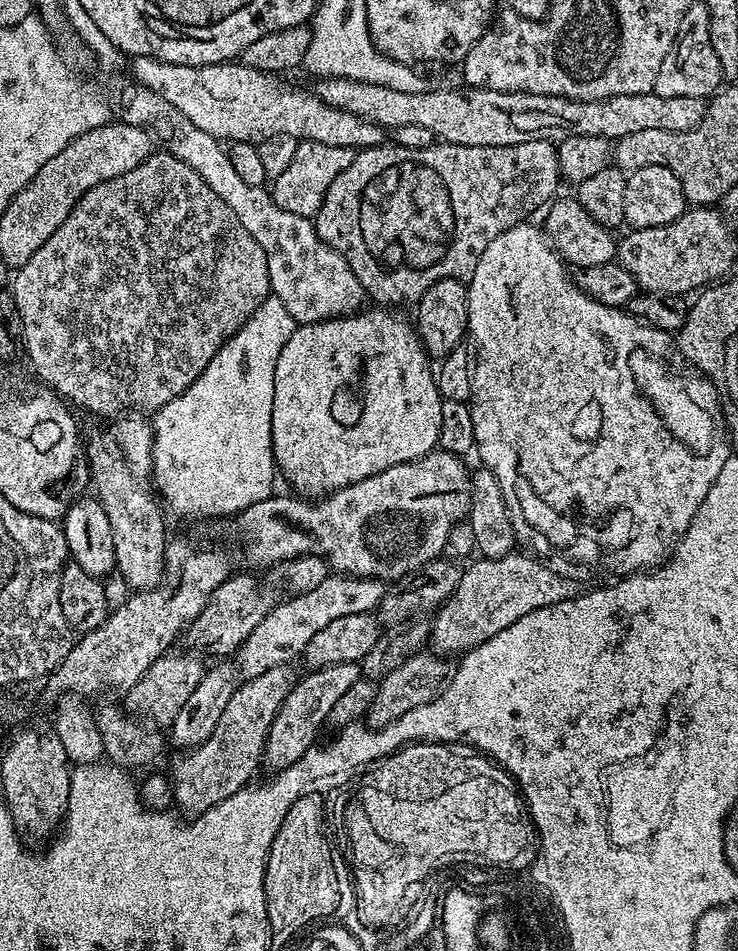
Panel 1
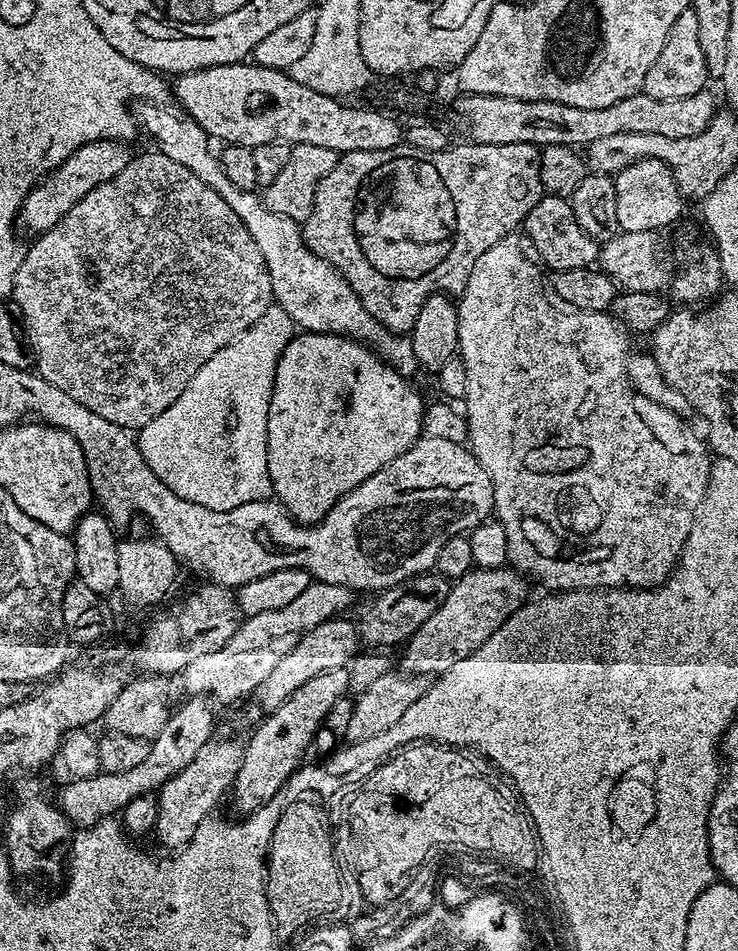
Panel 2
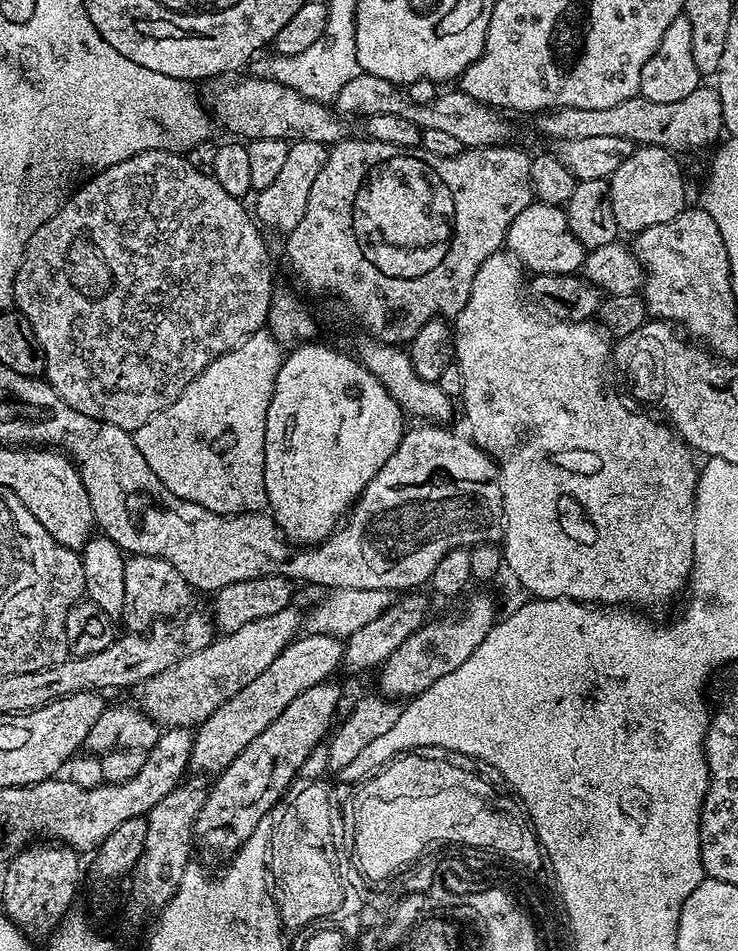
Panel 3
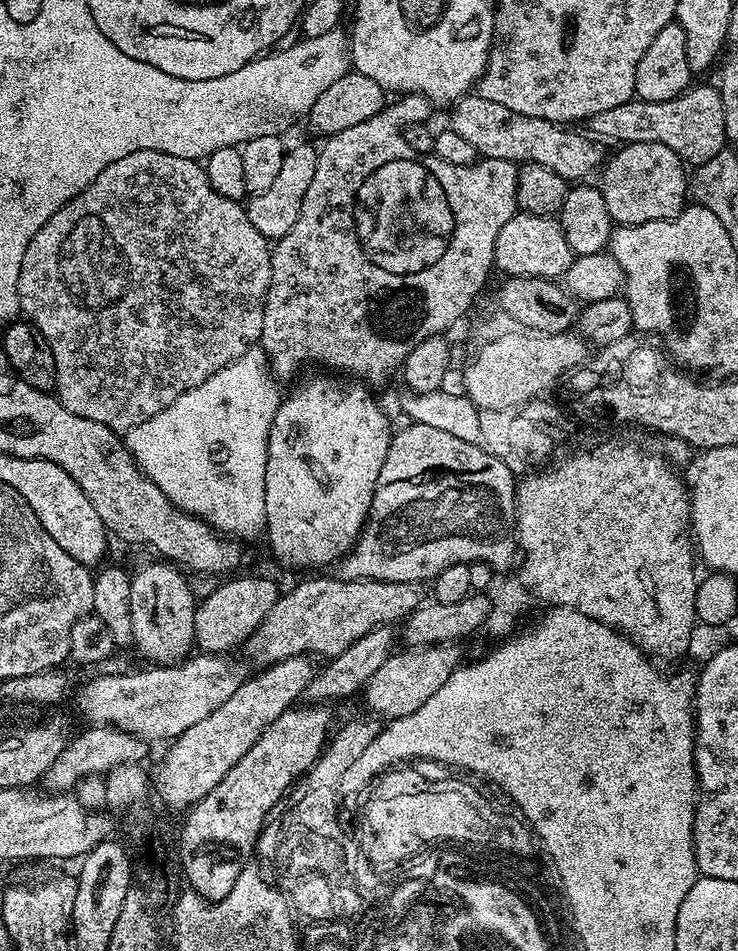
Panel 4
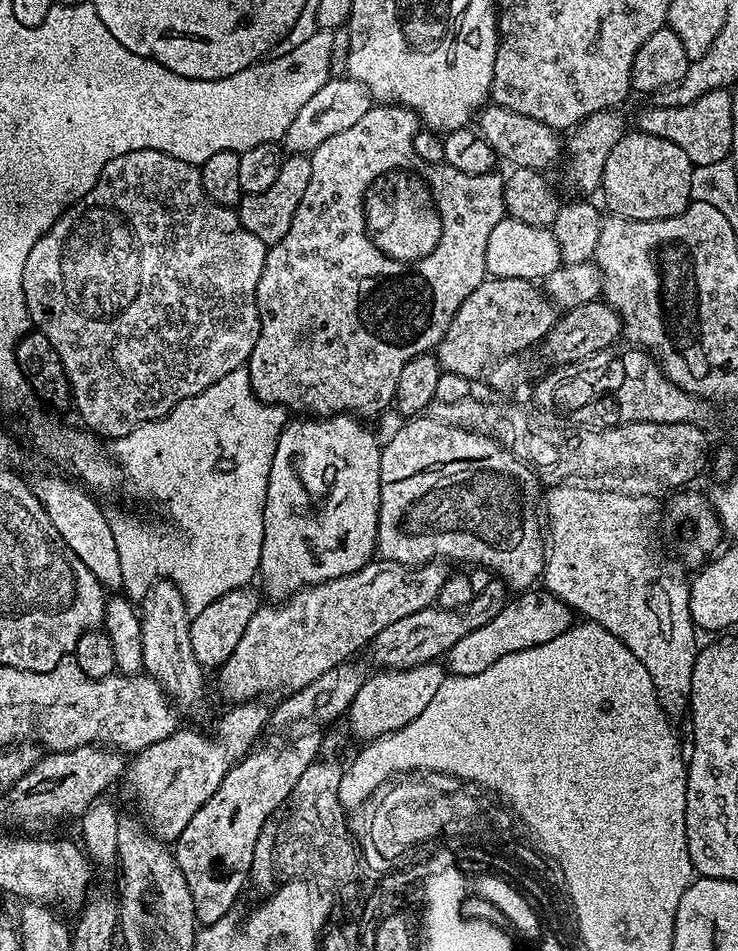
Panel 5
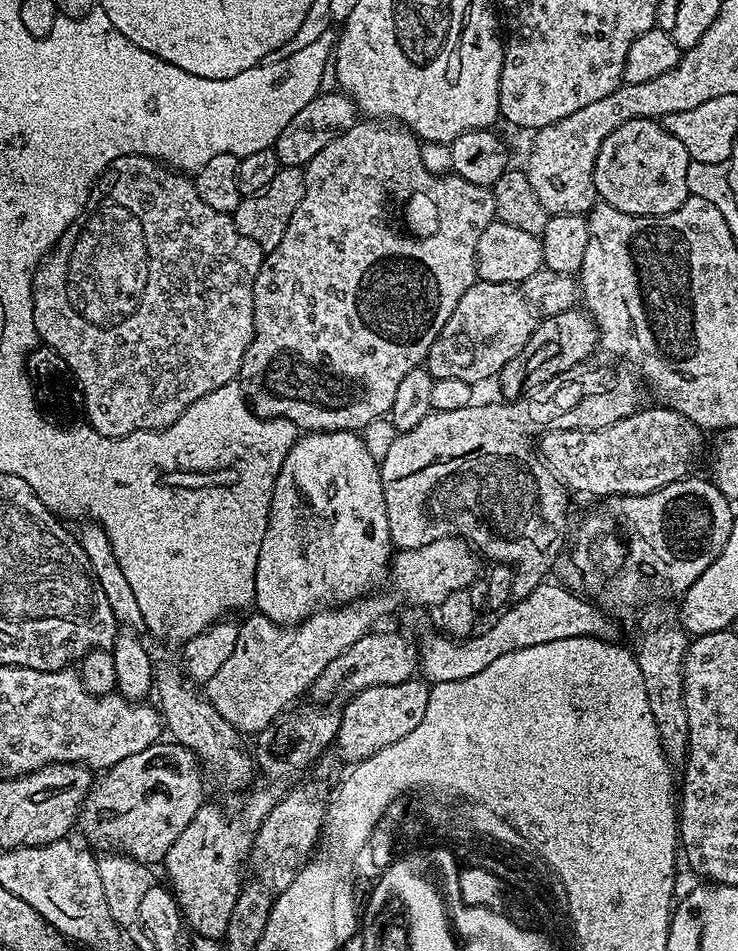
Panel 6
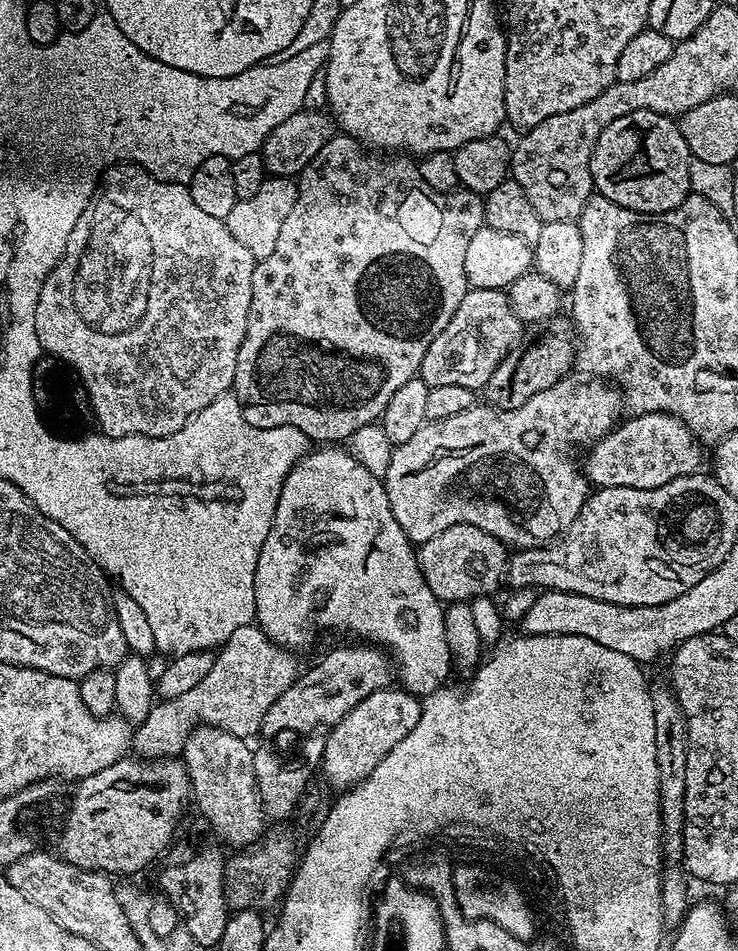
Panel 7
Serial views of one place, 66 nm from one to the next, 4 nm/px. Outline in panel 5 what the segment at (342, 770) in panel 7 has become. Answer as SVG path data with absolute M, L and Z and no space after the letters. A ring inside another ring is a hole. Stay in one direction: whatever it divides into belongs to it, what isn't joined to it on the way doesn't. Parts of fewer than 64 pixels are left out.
M440 662L419 664L413 668L380 670L369 675L362 690L354 694L354 702L350 702L346 713L351 735L360 742L367 742L402 730L402 726L414 722L414 718L418 718L418 714L430 706L434 694L438 694L438 686L442 686L445 678L446 668Z

